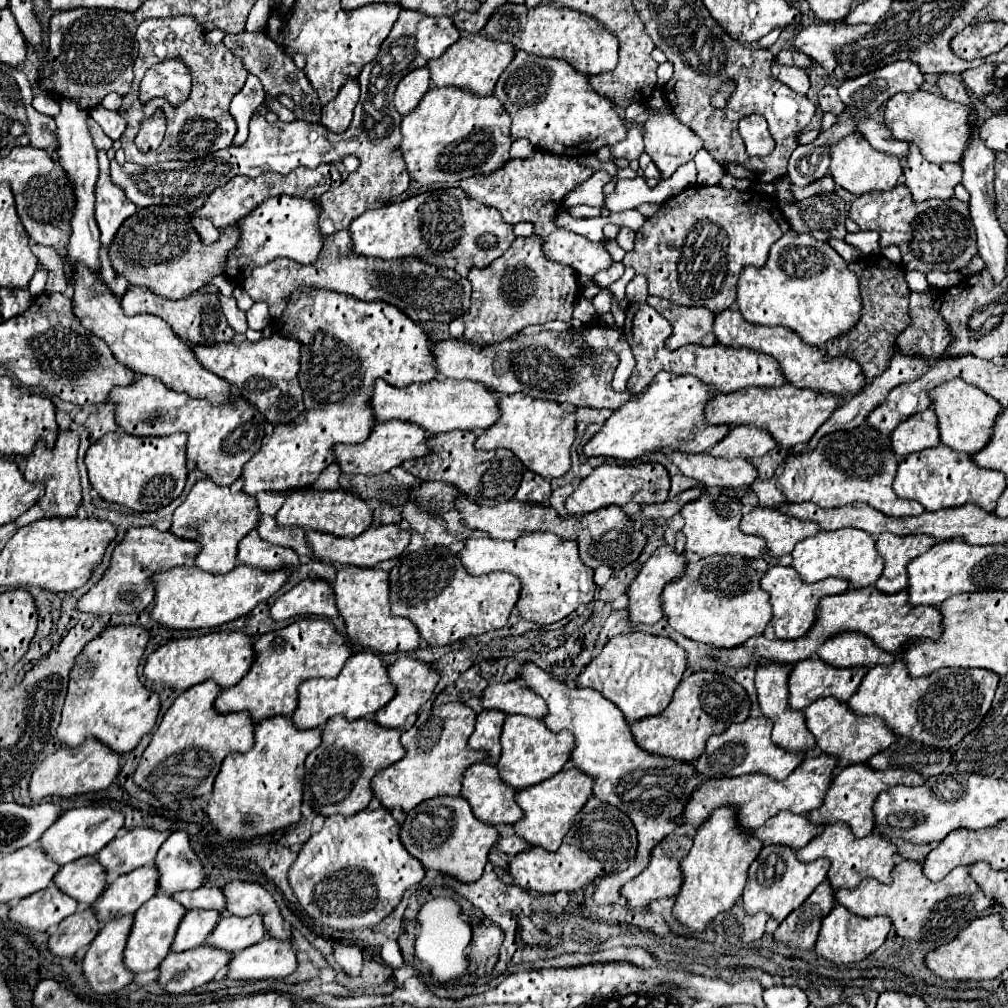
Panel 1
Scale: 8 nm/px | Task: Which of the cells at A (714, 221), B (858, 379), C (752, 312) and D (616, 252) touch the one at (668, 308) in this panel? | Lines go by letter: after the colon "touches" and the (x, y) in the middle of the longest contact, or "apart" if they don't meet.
A: touches (682, 304)
B: touches (713, 329)
C: apart
D: apart

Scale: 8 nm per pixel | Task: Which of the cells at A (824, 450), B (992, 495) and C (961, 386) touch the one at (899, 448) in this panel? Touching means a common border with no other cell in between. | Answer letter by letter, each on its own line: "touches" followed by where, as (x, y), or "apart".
A: touches (892, 448)
B: touches (919, 450)
C: touches (937, 424)

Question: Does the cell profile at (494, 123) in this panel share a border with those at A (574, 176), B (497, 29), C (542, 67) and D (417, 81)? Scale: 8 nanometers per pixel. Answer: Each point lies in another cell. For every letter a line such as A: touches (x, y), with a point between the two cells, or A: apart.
A: touches (485, 173)
B: apart
C: touches (507, 112)
D: touches (417, 104)

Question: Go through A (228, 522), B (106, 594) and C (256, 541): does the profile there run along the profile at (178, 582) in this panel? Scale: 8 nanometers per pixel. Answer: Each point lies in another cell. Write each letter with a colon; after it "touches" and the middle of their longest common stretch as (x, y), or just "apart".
A: touches (214, 572)
B: touches (161, 572)
C: touches (263, 568)

